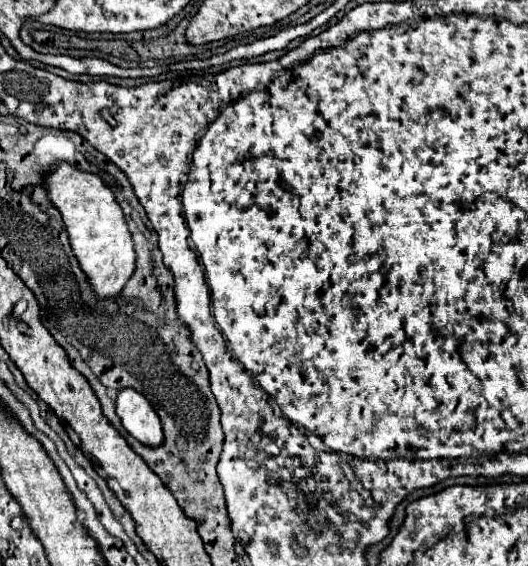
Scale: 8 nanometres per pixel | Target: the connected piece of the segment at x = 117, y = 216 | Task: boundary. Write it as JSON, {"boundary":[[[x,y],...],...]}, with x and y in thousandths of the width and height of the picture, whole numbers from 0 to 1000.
{"boundary":[[[108,286],[97,293],[81,311],[81,325],[89,332],[93,353],[119,382],[138,449],[150,463],[150,473],[165,484],[180,523],[191,530],[225,523],[256,477],[256,442],[248,410],[225,360],[214,350],[214,339],[184,307],[146,300],[127,286]]]}

